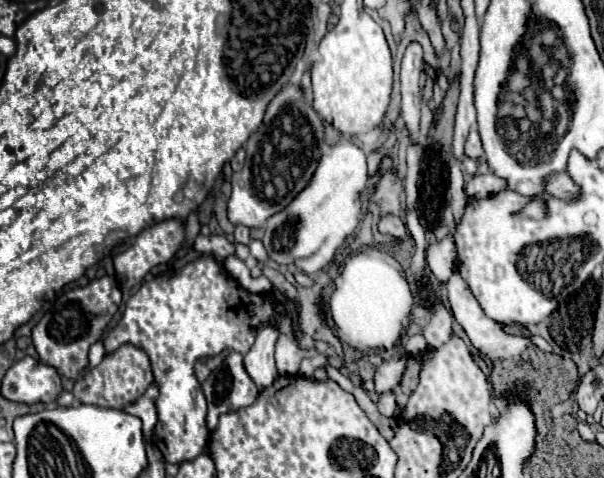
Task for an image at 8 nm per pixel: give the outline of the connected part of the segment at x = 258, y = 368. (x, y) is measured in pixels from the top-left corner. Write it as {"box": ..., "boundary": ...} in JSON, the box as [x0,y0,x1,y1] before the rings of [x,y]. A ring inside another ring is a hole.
{"box":[245,324,279,390],"boundary":[[[265,324],[259,328],[253,348],[245,354],[245,370],[253,378],[259,390],[271,386],[277,378],[275,368],[275,342],[279,338],[279,330],[275,324]]]}

